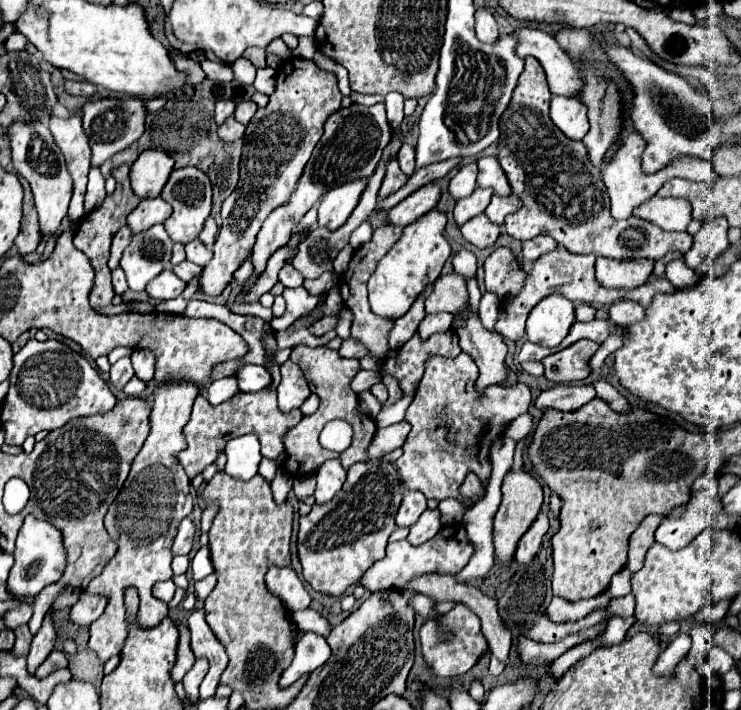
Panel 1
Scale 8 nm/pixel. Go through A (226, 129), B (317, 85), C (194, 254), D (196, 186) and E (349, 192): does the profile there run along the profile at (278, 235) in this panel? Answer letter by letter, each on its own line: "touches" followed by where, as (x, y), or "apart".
A: apart
B: touches (296, 182)
C: apart
D: apart
E: touches (340, 186)

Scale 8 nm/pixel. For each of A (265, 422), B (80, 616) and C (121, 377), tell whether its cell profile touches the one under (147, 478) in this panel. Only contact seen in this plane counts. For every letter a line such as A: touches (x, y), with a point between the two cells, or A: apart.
A: touches (184, 439)
B: touches (104, 606)
C: apart

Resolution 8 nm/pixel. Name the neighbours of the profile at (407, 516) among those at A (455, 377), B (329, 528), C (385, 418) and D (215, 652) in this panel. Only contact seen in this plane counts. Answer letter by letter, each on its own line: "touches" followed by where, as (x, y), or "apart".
A: touches (418, 490)
B: touches (398, 508)
C: apart
D: apart

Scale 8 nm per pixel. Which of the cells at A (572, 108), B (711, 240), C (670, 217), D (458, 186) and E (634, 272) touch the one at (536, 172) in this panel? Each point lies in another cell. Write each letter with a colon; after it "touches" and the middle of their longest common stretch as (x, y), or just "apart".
A: touches (556, 125)
B: touches (692, 245)
C: touches (658, 225)
D: apart
E: touches (626, 258)

